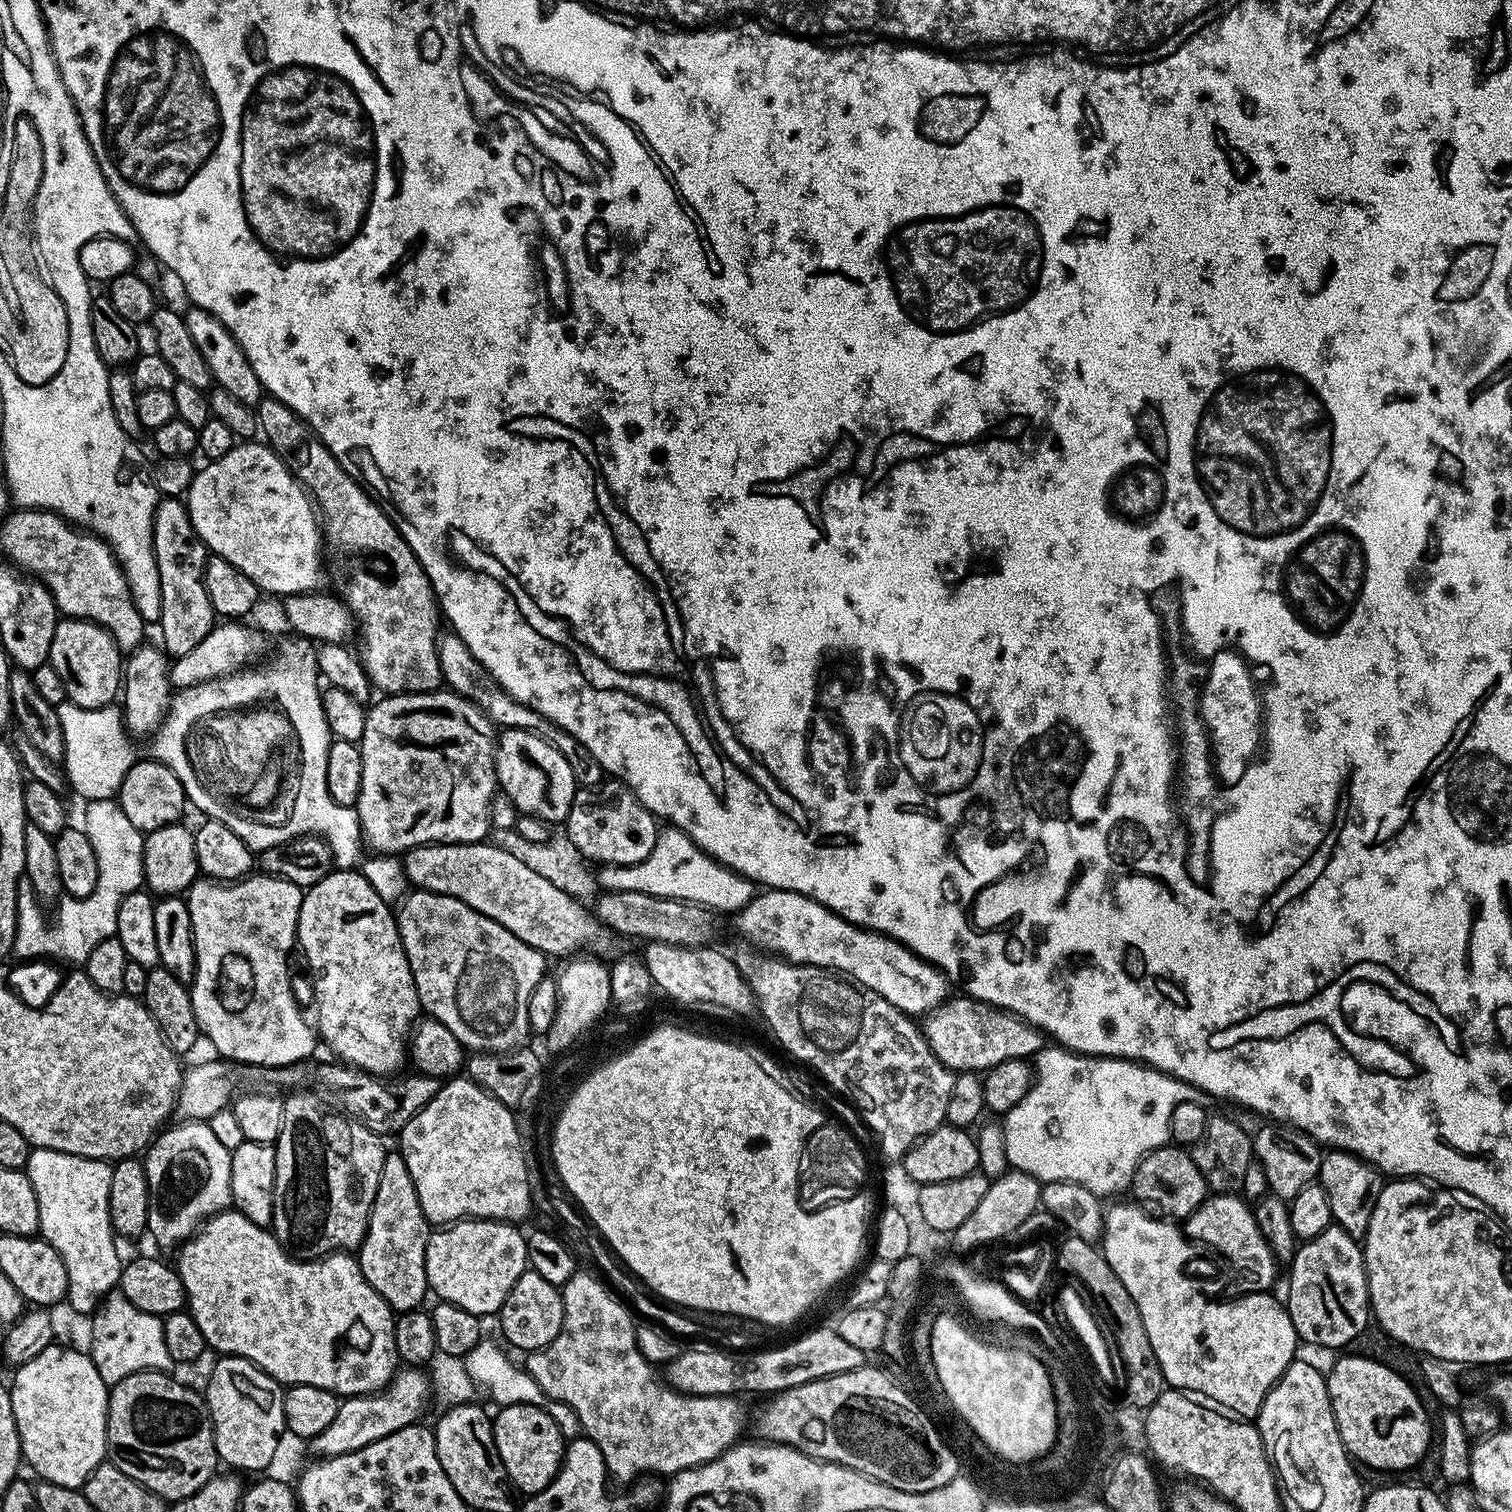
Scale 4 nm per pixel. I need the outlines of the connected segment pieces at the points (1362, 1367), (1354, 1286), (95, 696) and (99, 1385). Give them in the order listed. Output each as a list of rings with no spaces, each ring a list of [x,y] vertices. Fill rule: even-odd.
[[[1341,1355],[1326,1379],[1338,1434],[1353,1461],[1400,1472],[1414,1467],[1427,1454],[1432,1444],[1428,1412],[1415,1390],[1394,1369],[1368,1356]]]
[[[1331,1224],[1318,1238],[1305,1240],[1297,1247],[1287,1272],[1286,1307],[1303,1343],[1344,1350],[1351,1340],[1363,1334],[1368,1320],[1370,1324],[1370,1305],[1361,1241]]]
[[[64,618],[54,630],[54,642],[50,642],[49,661],[62,674],[66,682],[68,700],[83,708],[109,707],[112,699],[122,692],[122,653],[114,638],[102,626],[89,620]]]
[[[55,1342],[42,1350],[38,1358],[19,1365],[15,1372],[16,1377],[10,1380],[12,1409],[20,1435],[20,1451],[27,1467],[29,1464],[40,1475],[41,1481],[63,1488],[83,1489],[90,1473],[106,1460],[109,1385],[99,1377],[89,1354],[62,1348]]]

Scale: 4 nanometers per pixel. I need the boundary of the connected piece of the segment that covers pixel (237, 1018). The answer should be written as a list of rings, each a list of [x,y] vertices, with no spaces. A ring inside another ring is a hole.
[[[249,874],[242,880],[234,880],[231,882],[221,882],[211,878],[198,878],[197,880],[195,880],[195,882],[192,883],[192,887],[189,888],[186,893],[186,903],[188,909],[190,910],[190,926],[192,927],[192,933],[194,934],[194,954],[196,955],[196,973],[192,975],[192,983],[190,985],[190,991],[192,993],[192,1005],[194,1006],[194,1014],[198,1018],[198,1026],[200,1027],[203,1039],[205,1041],[209,1040],[209,1042],[212,1043],[218,1051],[220,1051],[217,1053],[219,1053],[219,1055],[223,1057],[223,1059],[229,1062],[235,1062],[237,1065],[240,1066],[255,1066],[258,1068],[285,1068],[288,1064],[298,1064],[309,1059],[309,1057],[313,1055],[312,1051],[315,1050],[316,1044],[318,1048],[317,1033],[314,1031],[313,1025],[309,1023],[309,1021],[307,1024],[307,1022],[304,1021],[303,1014],[300,1013],[300,1004],[298,1001],[296,1001],[295,994],[292,993],[292,976],[290,973],[288,973],[288,951],[290,951],[291,948],[295,949],[297,947],[296,919],[298,918],[298,914],[300,913],[300,907],[302,906],[303,901],[304,892],[294,882],[286,882],[282,878],[278,878],[277,876],[270,876],[267,874]]]

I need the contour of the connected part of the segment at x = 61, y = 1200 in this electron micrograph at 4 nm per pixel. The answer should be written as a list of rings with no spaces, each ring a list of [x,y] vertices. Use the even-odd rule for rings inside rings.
[[[33,1148],[26,1171],[30,1186],[34,1186],[34,1198],[38,1198],[39,1235],[66,1262],[66,1301],[75,1310],[95,1313],[104,1297],[119,1285],[122,1267],[122,1259],[116,1253],[118,1237],[110,1222],[112,1164],[49,1148]]]

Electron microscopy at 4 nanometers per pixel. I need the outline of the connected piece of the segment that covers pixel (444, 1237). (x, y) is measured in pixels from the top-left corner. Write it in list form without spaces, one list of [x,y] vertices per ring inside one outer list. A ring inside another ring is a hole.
[[[457,1220],[455,1224],[440,1226],[435,1229],[428,1237],[428,1245],[426,1246],[426,1278],[428,1279],[428,1287],[433,1293],[437,1292],[439,1299],[445,1304],[453,1304],[454,1306],[462,1306],[462,1310],[470,1310],[470,1314],[487,1318],[488,1315],[499,1313],[500,1307],[506,1302],[506,1298],[510,1294],[510,1290],[514,1286],[514,1282],[518,1282],[518,1278],[529,1267],[528,1263],[528,1242],[525,1233],[520,1233],[515,1223],[507,1220]]]

